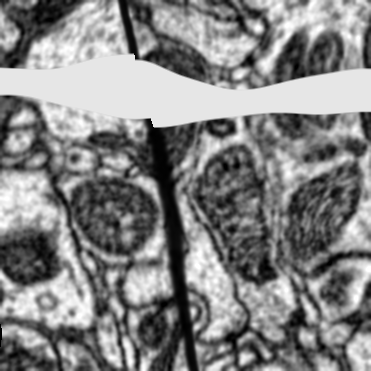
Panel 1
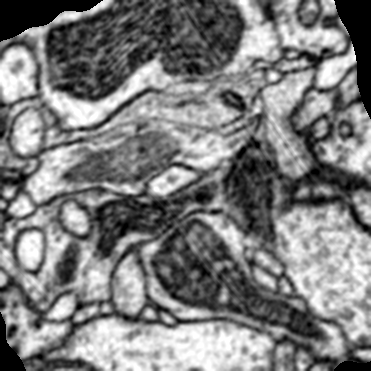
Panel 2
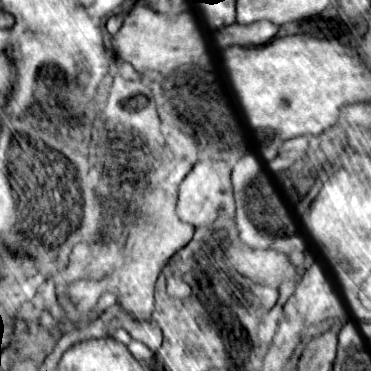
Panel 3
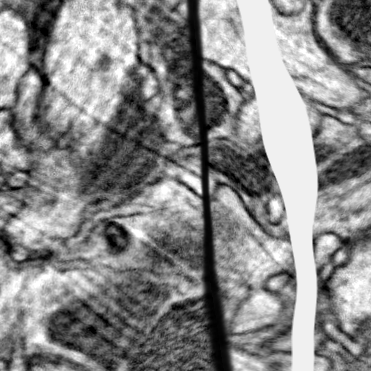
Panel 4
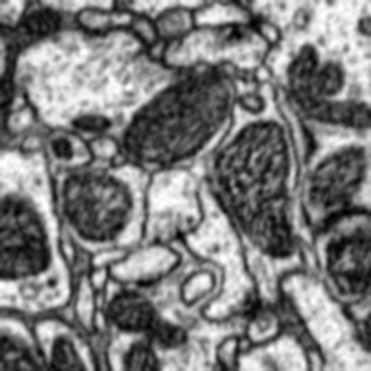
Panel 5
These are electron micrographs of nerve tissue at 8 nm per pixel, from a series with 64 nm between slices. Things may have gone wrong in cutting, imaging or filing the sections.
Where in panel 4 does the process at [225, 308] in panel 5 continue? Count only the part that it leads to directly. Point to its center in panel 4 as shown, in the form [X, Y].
[236, 233]

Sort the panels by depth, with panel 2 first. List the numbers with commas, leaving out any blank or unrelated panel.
2, 4, 3, 1, 5

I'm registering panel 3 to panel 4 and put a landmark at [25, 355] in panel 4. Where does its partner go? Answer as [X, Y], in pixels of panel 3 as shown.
[20, 45]

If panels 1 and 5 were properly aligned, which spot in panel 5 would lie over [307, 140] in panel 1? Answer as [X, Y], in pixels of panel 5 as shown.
[319, 113]

